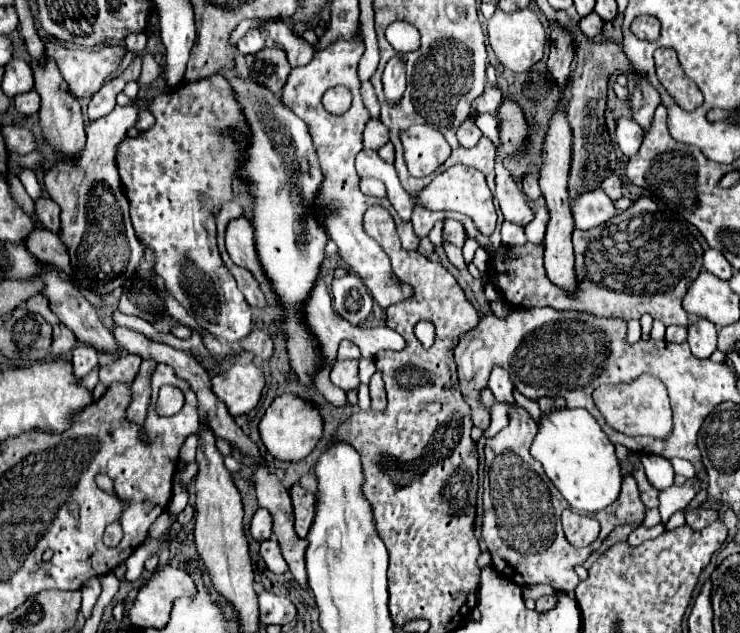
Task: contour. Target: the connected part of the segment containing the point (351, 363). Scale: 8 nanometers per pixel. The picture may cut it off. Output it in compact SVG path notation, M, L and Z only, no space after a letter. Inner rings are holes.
M336 360L332 364L330 378L332 378L332 384L342 388L344 392L358 388L358 384L360 384L360 380L358 380L358 360Z

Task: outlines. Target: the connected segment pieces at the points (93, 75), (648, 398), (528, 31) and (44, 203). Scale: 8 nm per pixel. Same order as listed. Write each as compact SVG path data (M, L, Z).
M48 40L46 42L46 52L50 54L50 58L56 60L56 66L60 68L66 84L70 86L70 92L82 100L82 98L90 98L92 94L96 94L102 84L116 72L116 68L120 66L122 58L126 56L126 48L124 46L102 46L96 50L88 50L88 48L68 48L64 44L60 44L58 40Z
M640 376L622 386L598 386L594 390L594 404L602 412L608 426L628 436L668 438L672 432L672 410L664 384L654 376Z
M528 8L512 14L496 10L494 16L488 20L488 40L500 64L504 64L512 72L524 72L530 70L544 56L546 30L538 20L538 16Z
M38 198L38 200L34 200L34 206L36 206L38 222L42 226L46 226L48 230L58 234L58 228L60 228L60 208L58 208L58 204L50 198Z

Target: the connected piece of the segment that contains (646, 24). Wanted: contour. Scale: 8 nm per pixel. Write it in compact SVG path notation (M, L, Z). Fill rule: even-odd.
M638 16L632 22L632 32L640 40L656 40L660 36L660 22L652 16Z

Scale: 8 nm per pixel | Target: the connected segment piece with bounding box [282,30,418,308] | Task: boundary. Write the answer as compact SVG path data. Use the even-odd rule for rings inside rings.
M362 30L356 34L356 40L334 40L328 48L318 50L310 64L294 68L290 72L288 82L282 90L282 100L284 100L284 106L288 106L296 116L300 116L308 124L308 130L312 134L312 140L314 140L314 146L316 146L318 158L320 158L324 182L322 182L322 188L320 188L320 194L318 194L316 206L314 206L316 216L324 222L330 238L338 244L340 258L364 280L364 284L368 286L372 298L380 304L380 308L388 308L390 304L396 304L398 300L410 298L412 288L408 288L406 284L398 282L392 276L388 256L372 238L368 238L364 234L362 216L364 216L368 206L380 204L380 206L390 210L404 248L416 250L418 248L418 236L414 234L412 224L402 222L398 218L398 214L394 212L388 198L364 196L358 188L360 178L354 170L354 156L362 150L362 130L364 130L364 124L370 120L370 114L364 108L362 98L360 98L360 80L356 74L356 66L358 66L358 60L362 58L362 54L364 54ZM332 86L346 86L352 92L352 108L342 116L334 116L334 114L326 112L322 102L320 102L322 94Z

